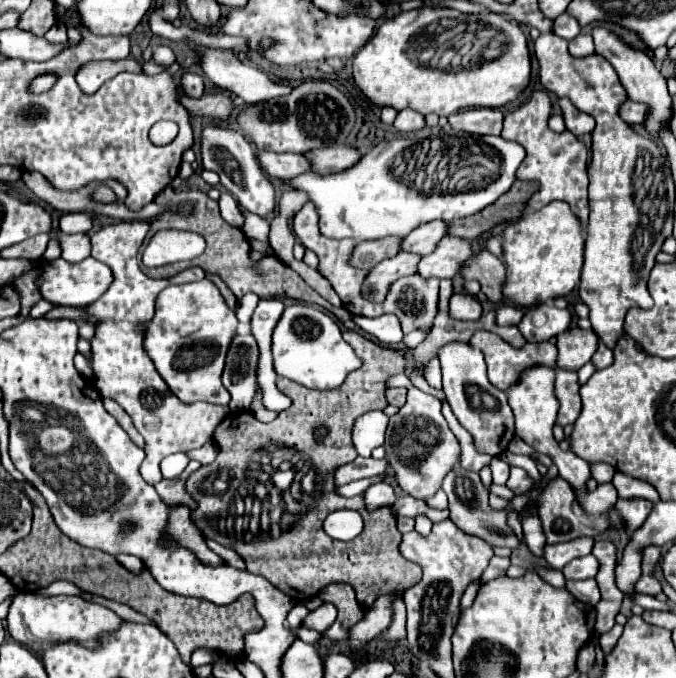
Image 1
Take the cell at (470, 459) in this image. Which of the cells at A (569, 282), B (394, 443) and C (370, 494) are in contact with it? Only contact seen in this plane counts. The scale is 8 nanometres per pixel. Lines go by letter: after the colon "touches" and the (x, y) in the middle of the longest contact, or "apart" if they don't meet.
A: apart
B: touches (448, 425)
C: apart

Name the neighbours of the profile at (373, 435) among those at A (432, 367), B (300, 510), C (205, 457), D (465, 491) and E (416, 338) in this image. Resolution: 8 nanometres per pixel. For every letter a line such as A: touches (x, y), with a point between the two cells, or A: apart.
A: apart
B: touches (353, 425)
C: apart
D: apart
E: apart

